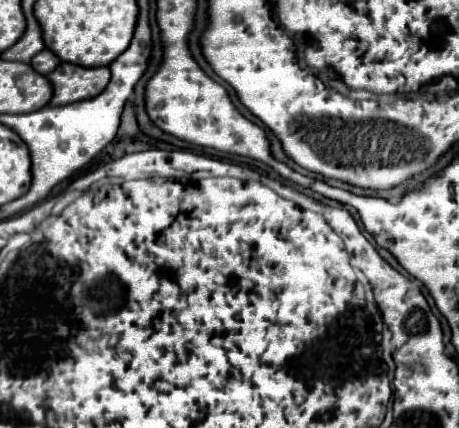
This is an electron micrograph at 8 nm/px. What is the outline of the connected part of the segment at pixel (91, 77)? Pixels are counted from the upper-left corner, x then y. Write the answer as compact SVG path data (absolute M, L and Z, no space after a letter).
M61 62L57 70L53 70L53 74L49 74L47 78L53 82L53 88L55 88L53 102L49 104L61 106L61 104L87 100L101 94L111 80L111 70L109 68L83 68L77 64Z

